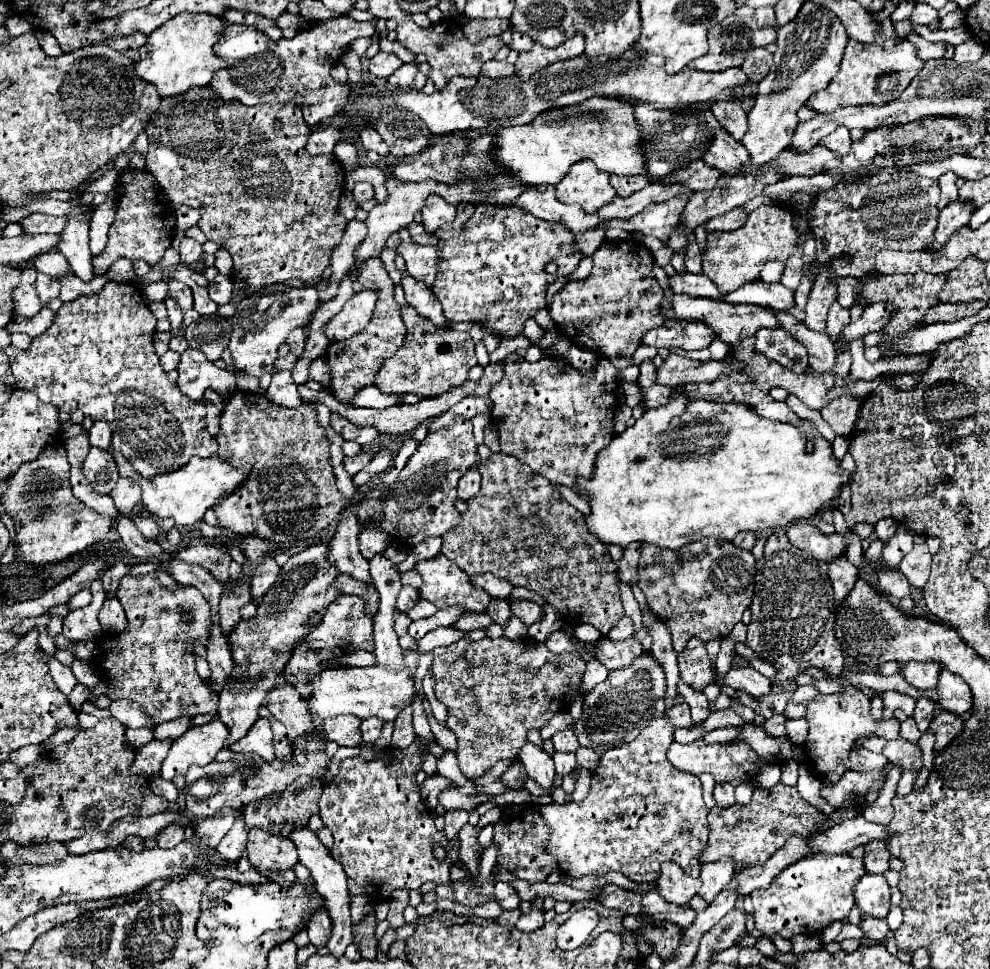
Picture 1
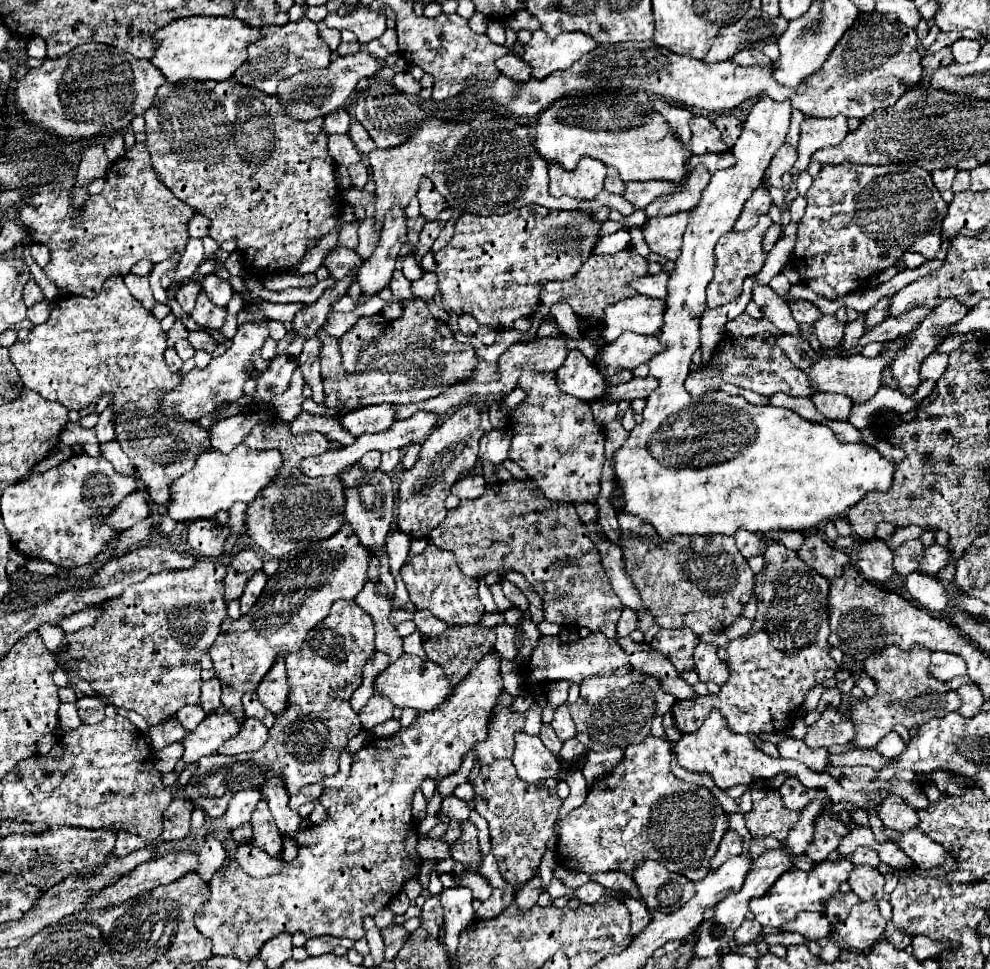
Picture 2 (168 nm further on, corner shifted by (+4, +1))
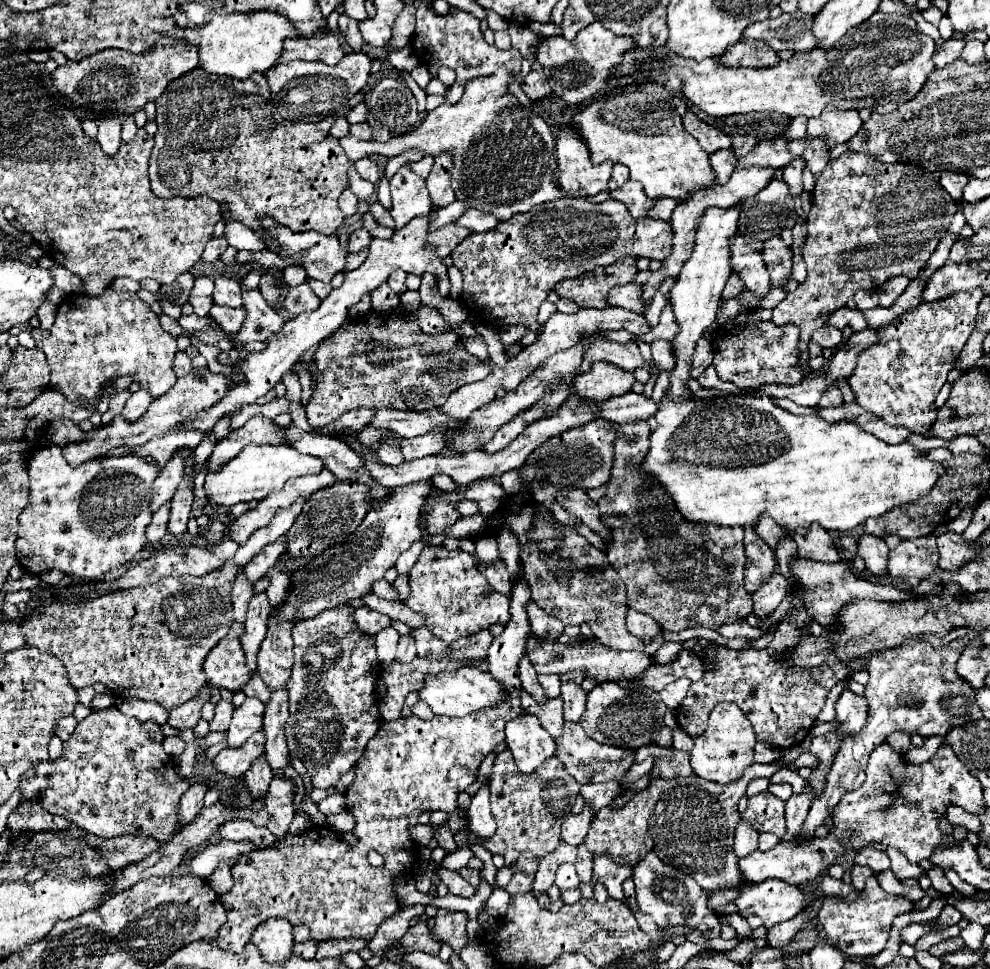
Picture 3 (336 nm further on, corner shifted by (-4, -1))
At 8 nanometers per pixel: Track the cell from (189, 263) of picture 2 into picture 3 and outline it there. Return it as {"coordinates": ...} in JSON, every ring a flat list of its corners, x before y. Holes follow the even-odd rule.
{"coordinates":[[212,238,212,240,206,244,200,262,216,262,226,248,228,248,228,244,226,244,224,238]]}

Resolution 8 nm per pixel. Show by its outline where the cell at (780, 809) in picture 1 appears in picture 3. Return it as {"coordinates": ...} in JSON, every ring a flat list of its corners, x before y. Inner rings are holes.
{"coordinates":[[760,792,748,798,748,808,742,812,742,818,752,824,756,832,770,832,782,838,786,834,784,822,784,800,770,792]]}

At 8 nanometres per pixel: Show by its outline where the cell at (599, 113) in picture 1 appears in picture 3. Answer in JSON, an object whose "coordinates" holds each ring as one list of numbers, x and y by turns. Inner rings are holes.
{"coordinates":[[646,82,614,88,582,112,574,114,568,126,584,140,592,164,612,160,628,166,630,178,642,182,646,194,654,200,666,196,682,200,688,194,714,184,708,152,704,152,686,132,682,118,672,104,672,94,662,84]]}

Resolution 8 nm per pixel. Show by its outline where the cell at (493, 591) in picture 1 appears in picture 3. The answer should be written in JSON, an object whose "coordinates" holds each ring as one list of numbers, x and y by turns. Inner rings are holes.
{"coordinates":[[528,602,528,620,530,620,530,626,532,626,532,632,538,636,538,638,544,638,544,640,556,640,562,630,564,630,564,624,560,624,560,620,556,620,554,616,546,614,544,610,540,610,536,606,536,602]]}

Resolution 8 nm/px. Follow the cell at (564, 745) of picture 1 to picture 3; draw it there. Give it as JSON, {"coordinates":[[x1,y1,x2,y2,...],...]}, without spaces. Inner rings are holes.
{"coordinates":[[574,682,562,684,562,700,564,700,564,720,578,724,586,708,586,692,582,690,582,686]]}

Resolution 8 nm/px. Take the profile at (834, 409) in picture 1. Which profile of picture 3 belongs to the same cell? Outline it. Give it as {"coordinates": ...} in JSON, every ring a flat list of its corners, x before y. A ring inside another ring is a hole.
{"coordinates":[[828,388,828,392,824,392,824,396,820,398,820,408,832,408,832,406,840,406,844,404,842,392,838,388]]}

